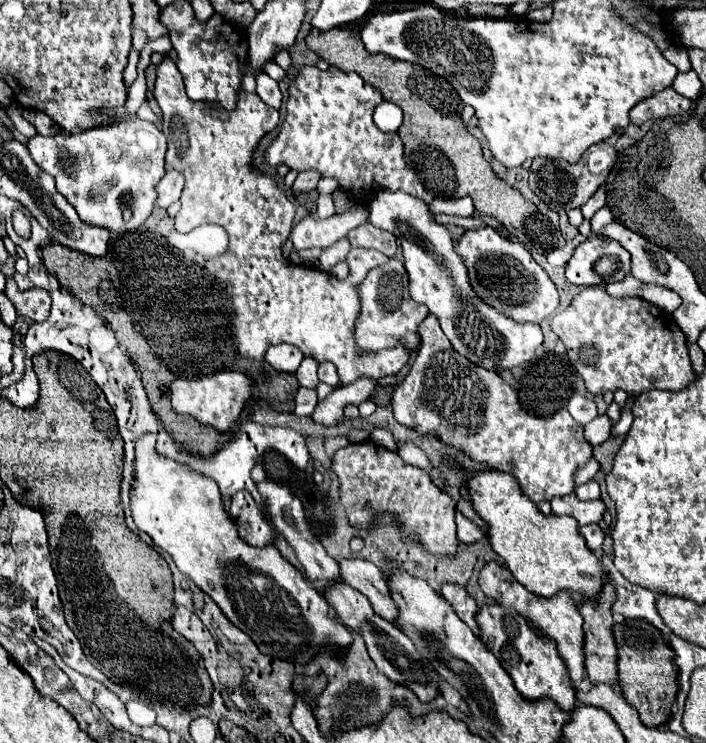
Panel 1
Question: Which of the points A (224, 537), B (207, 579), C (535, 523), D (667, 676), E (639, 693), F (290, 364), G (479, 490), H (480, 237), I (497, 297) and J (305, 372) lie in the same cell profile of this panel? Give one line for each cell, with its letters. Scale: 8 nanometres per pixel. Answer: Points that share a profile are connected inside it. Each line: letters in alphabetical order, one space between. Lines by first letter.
A B
C G
D E
F
H I
J

